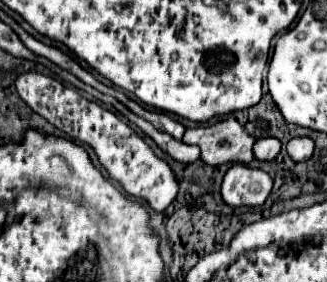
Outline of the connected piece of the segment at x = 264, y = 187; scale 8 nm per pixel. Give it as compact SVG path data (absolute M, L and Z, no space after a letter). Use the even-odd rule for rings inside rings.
M233 165L221 185L221 197L231 207L259 207L265 203L273 187L273 179L247 165Z

